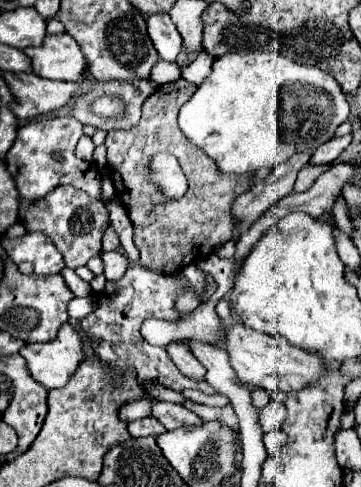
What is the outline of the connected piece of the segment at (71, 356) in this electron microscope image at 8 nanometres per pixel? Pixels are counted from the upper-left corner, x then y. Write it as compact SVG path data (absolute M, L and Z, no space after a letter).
M62 324L58 336L52 342L26 344L18 354L26 360L26 368L38 384L42 384L48 390L60 388L62 384L66 384L66 380L70 380L70 376L76 372L78 364L82 362L82 338L76 330L72 330L70 324Z

